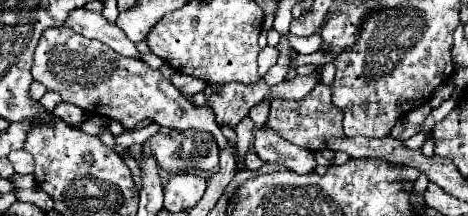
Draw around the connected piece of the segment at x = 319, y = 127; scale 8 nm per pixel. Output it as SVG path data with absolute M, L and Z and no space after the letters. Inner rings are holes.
M321 84L321 86L315 86L315 90L299 102L281 100L281 98L271 100L271 114L269 114L267 126L295 146L301 146L301 148L307 148L313 152L321 152L321 150L327 150L327 142L331 138L345 136L341 122L343 122L343 114L331 102L331 86Z

